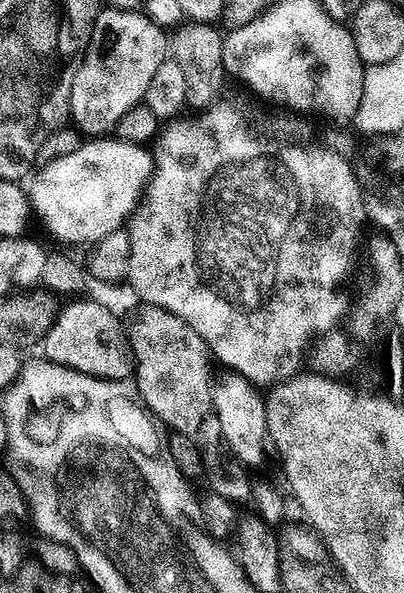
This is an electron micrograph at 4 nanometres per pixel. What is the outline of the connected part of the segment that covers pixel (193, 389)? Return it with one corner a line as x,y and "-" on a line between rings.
143,304
134,314
127,328
127,337
135,358
134,383
142,403
152,413
160,411
159,418
172,425
173,432
193,434
201,429
212,411
214,374
210,371
212,357
200,335
188,327
186,321
155,305

